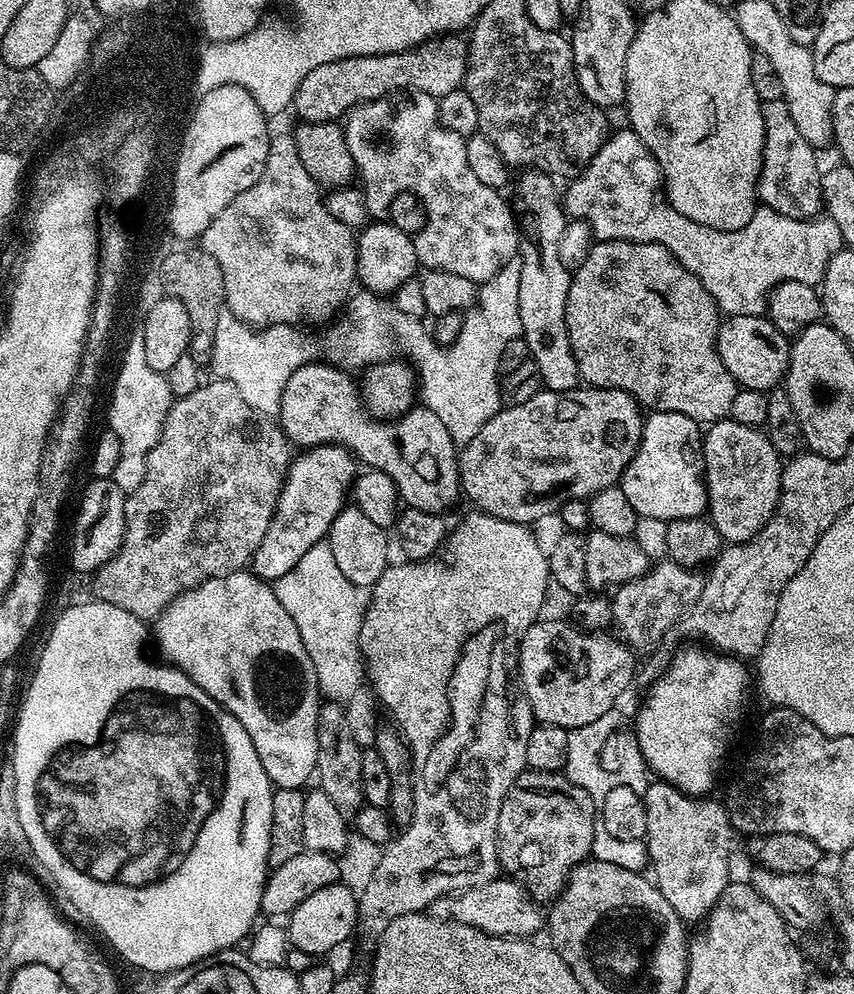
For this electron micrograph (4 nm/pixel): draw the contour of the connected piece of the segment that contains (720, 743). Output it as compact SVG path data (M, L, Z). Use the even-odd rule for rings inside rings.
M708 646L684 648L668 661L663 674L647 689L648 697L634 720L636 741L649 773L656 772L665 784L672 784L687 796L707 797L716 784L716 775L724 764L724 755L732 744L732 735L748 708L748 699L754 692L754 676L743 659L717 652Z

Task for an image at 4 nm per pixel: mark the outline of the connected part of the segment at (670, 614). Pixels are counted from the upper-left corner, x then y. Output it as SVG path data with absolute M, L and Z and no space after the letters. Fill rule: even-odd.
M673 560L653 563L646 574L620 585L611 593L614 632L633 653L651 654L665 643L664 635L698 602L704 589L704 576L697 569L678 566Z

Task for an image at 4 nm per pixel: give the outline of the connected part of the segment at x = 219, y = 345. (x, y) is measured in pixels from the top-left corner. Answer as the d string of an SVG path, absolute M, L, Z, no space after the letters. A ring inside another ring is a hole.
M517 258L502 266L494 278L479 285L478 299L465 315L461 333L452 344L446 345L436 341L431 331L420 325L417 317L402 314L395 303L388 301L387 304L384 301L387 299L367 290L357 291L347 301L339 317L340 325L333 336L328 332L321 336L307 336L300 332L304 330L290 324L269 324L257 330L243 324L232 312L221 310L218 326L214 330L210 365L219 379L234 382L234 386L238 386L238 394L242 394L242 398L246 398L246 402L250 402L250 406L258 410L261 416L276 418L280 414L282 390L286 390L286 382L290 382L294 370L325 358L332 362L345 360L340 361L345 365L367 365L369 362L387 360L393 355L395 341L400 347L399 355L410 361L418 377L418 396L423 407L434 410L434 414L438 414L439 420L446 425L446 430L450 430L453 442L463 446L502 407L502 350L506 342L521 339L522 336L518 314L518 286L521 279L522 262Z

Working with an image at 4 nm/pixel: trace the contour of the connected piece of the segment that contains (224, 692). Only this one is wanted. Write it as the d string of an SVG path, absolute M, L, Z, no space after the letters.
M248 570L228 572L224 576L210 578L198 586L186 590L180 596L176 596L174 602L170 602L170 606L166 606L164 611L155 617L150 632L154 637L154 644L156 640L157 650L164 655L161 657L167 663L171 664L173 668L181 668L198 686L202 686L202 690L206 690L206 694L210 694L210 698L214 698L214 702L218 702L226 710L230 710L230 714L234 714L234 718L238 718L238 722L242 722L246 734L250 734L250 738L254 742L254 750L258 750L258 758L262 758L262 766L266 770L266 774L276 788L303 789L304 783L308 779L310 781L313 779L318 762L318 710L322 703L322 695L314 664L310 662L310 654L306 654L306 646L302 646L302 634L298 634L298 626L294 626L294 618L290 618L290 614L286 614L282 602L278 602L275 587L269 581L260 580Z

